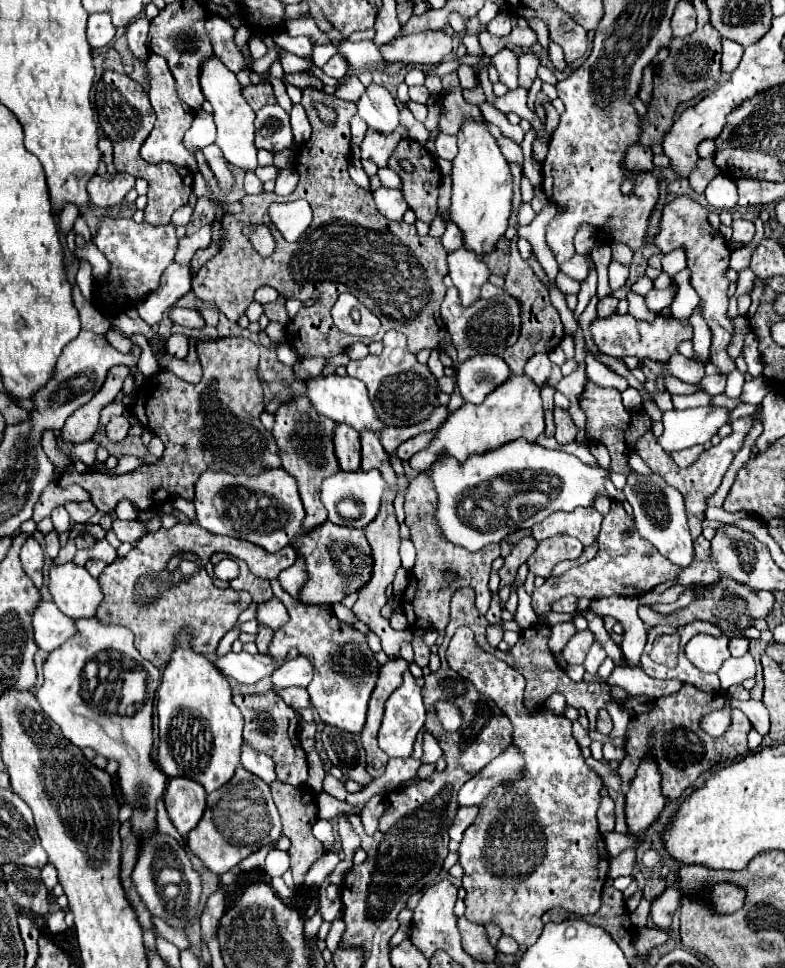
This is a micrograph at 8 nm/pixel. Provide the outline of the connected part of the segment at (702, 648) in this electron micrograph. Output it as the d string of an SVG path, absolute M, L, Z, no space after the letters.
M696 634L686 644L686 658L700 668L702 672L718 672L722 662L730 658L728 650L728 636L710 636L710 634Z

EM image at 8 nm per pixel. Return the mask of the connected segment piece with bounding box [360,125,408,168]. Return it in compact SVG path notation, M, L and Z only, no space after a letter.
M399 125L394 132L390 132L390 134L384 134L384 132L378 132L378 130L368 128L366 138L364 138L362 144L360 144L362 158L374 160L374 162L378 164L378 168L382 168L382 166L388 164L388 158L392 156L396 144L398 144L402 138L406 138L406 136L408 136L408 134L406 134L406 130L404 130L401 125Z

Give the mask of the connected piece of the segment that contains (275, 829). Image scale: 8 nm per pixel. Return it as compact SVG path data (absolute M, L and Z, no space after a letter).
M238 766L236 774L224 788L208 794L204 816L198 826L192 828L192 832L188 834L188 848L202 860L202 864L210 872L220 876L238 866L246 856L250 856L258 848L278 840L280 834L282 822L272 802L268 784Z

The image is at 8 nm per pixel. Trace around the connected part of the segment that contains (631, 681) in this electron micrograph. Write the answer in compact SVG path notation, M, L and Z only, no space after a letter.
M618 666L612 670L606 682L612 686L624 688L632 696L646 694L650 698L674 694L682 688L680 680L654 680L648 674L644 674L644 670L640 668L618 668Z

